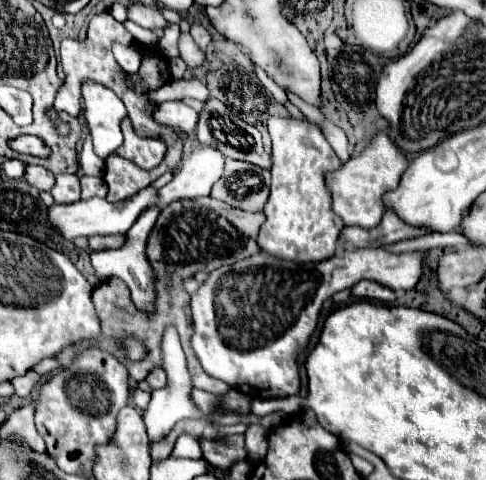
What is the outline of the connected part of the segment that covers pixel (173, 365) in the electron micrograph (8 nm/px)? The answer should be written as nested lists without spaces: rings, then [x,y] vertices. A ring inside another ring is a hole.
[[[167,327],[167,329],[165,329],[165,335],[163,335],[163,367],[165,367],[165,373],[167,373],[167,377],[169,377],[169,387],[153,391],[153,393],[151,393],[149,407],[147,407],[145,413],[143,413],[147,437],[149,437],[151,443],[165,439],[165,435],[169,435],[169,431],[171,431],[171,429],[175,427],[175,423],[181,421],[181,419],[187,419],[187,417],[197,417],[197,419],[201,419],[201,417],[203,417],[203,413],[201,413],[201,411],[197,409],[197,405],[191,401],[189,391],[193,389],[193,385],[191,385],[191,377],[189,377],[189,371],[187,371],[185,353],[183,353],[183,349],[181,349],[181,343],[179,343],[179,339],[177,339],[177,331],[175,331],[173,327]]]

